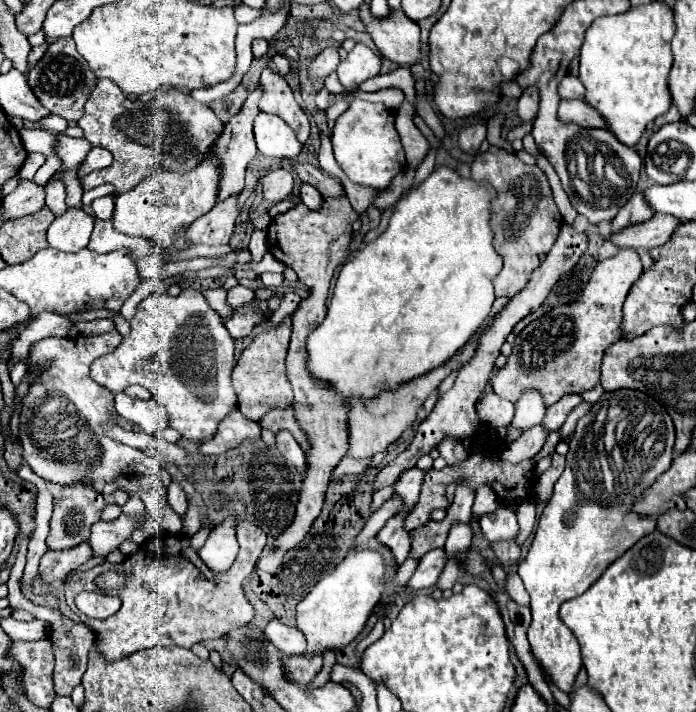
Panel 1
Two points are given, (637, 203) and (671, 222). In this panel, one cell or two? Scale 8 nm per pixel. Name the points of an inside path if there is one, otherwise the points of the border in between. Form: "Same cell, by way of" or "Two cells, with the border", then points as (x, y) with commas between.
Two cells, with the border (609, 229), (612, 232), (619, 232), (622, 228), (626, 228), (626, 226), (646, 222), (655, 213)

